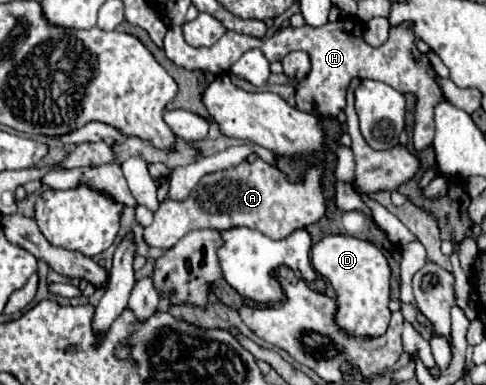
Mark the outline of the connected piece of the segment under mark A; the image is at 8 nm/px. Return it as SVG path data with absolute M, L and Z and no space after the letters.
M261 158L253 162L245 160L245 164L233 166L229 170L207 174L191 192L189 200L161 202L153 224L143 230L143 240L151 248L169 250L191 230L229 230L237 226L247 226L273 240L281 240L291 232L307 228L309 224L323 218L325 198L321 194L321 174L323 166L313 166L305 172L301 182L293 184L279 168L265 164Z

